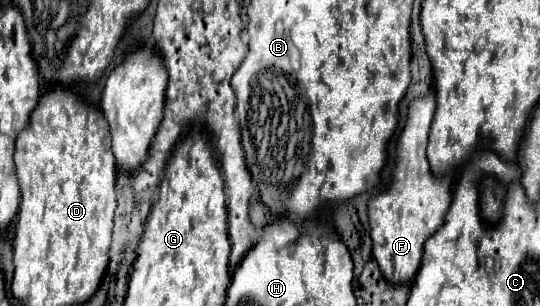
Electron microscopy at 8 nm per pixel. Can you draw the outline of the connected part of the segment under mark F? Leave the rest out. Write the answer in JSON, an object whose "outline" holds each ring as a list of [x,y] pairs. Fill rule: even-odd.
{"outline":[[[433,91],[417,97],[409,107],[407,125],[397,143],[397,165],[393,169],[393,183],[387,191],[371,199],[369,225],[373,239],[373,257],[391,285],[411,283],[419,271],[425,241],[445,221],[445,211],[451,205],[451,175],[433,177],[427,163],[427,137],[435,113]]]}

